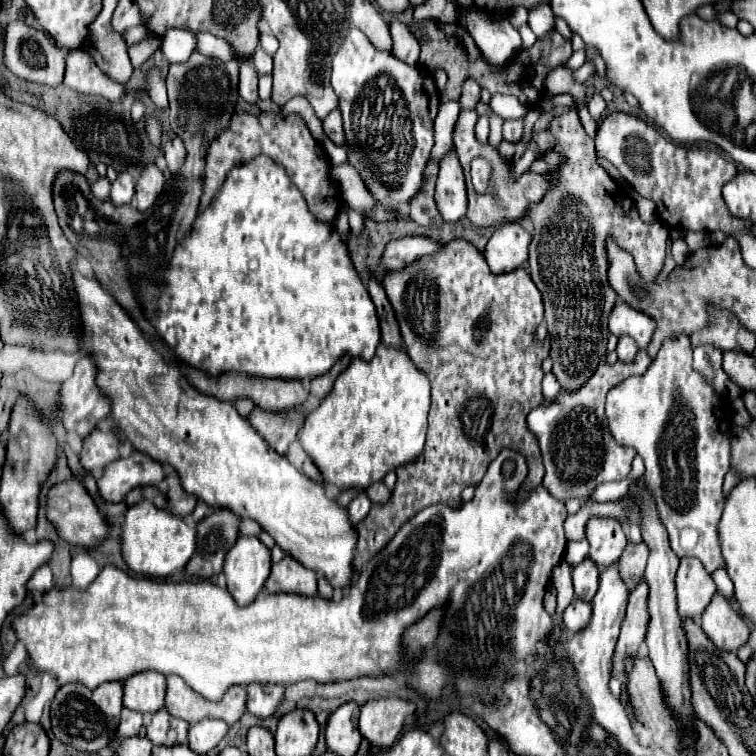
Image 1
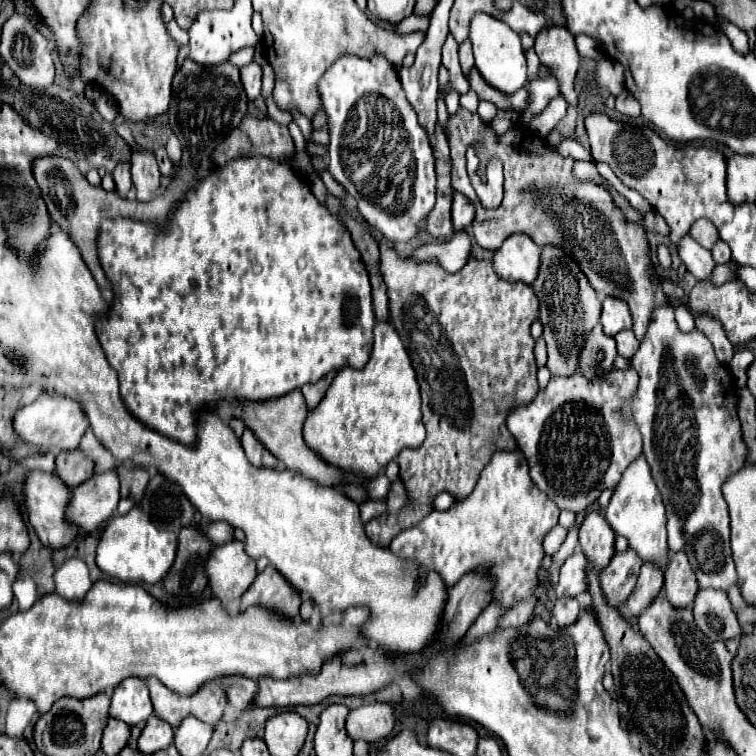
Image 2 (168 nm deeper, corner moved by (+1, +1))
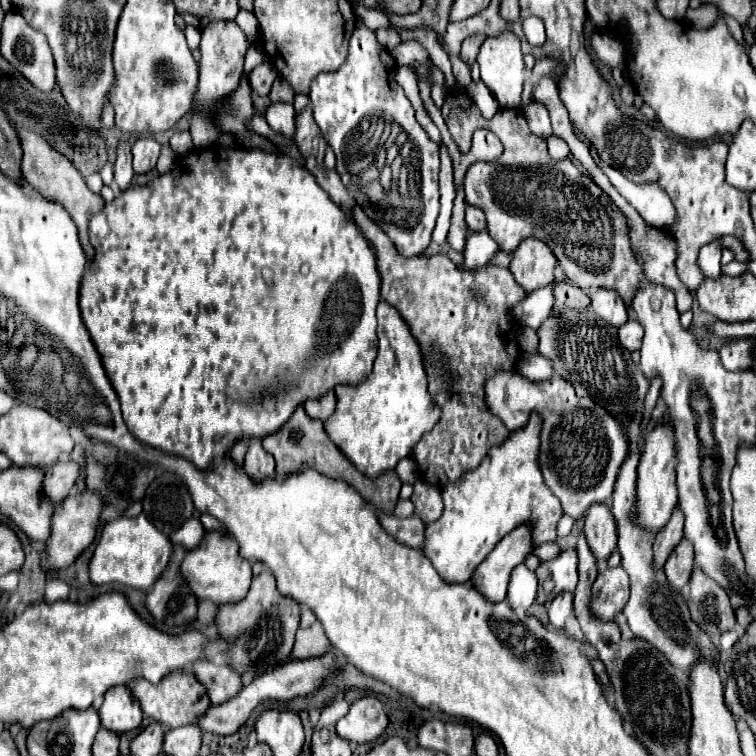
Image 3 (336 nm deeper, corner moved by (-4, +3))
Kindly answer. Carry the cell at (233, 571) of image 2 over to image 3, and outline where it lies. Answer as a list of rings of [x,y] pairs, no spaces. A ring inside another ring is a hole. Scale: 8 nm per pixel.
[[[218,530],[206,532],[204,538],[200,540],[200,544],[184,556],[184,560],[180,564],[180,574],[190,588],[190,594],[198,602],[210,600],[214,604],[240,602],[248,592],[248,584],[252,582],[250,562],[240,558],[236,540],[232,540],[230,536],[224,536],[224,532],[218,532]]]

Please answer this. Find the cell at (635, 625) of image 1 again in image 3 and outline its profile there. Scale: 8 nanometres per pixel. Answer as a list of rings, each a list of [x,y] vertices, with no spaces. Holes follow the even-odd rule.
[[[676,506],[672,512],[672,518],[656,534],[656,540],[654,540],[654,564],[656,564],[656,568],[664,566],[664,560],[670,556],[672,548],[682,540],[682,528],[684,528],[684,514]]]

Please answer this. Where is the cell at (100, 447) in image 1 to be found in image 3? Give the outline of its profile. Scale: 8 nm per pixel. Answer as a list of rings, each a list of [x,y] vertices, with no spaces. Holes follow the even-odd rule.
[[[66,460],[66,462],[56,462],[54,466],[48,468],[48,476],[44,472],[44,480],[42,480],[42,494],[54,502],[54,504],[60,504],[68,490],[74,486],[76,478],[78,478],[78,470],[80,466]]]

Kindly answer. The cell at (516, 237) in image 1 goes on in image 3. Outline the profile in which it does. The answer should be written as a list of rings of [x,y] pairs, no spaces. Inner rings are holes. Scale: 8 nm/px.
[[[534,238],[524,240],[524,244],[520,244],[520,248],[512,252],[510,272],[526,292],[532,292],[554,282],[556,266],[558,260],[552,250],[544,242]]]

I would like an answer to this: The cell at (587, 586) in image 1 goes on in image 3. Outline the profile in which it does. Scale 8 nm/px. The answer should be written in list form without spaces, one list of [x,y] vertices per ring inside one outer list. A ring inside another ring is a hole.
[[[564,550],[550,562],[550,574],[554,580],[554,594],[560,594],[564,590],[574,592],[576,582],[578,582],[578,572],[576,572],[576,550]]]

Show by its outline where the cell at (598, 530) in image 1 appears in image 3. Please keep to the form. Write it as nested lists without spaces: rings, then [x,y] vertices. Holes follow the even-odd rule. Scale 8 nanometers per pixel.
[[[592,504],[592,508],[588,508],[584,520],[584,536],[598,560],[598,566],[604,568],[608,556],[616,550],[618,540],[614,516],[606,504]]]

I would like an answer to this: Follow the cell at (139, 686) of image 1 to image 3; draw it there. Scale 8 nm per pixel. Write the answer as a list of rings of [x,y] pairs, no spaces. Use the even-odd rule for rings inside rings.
[[[126,686],[110,688],[104,694],[104,702],[98,708],[98,716],[100,716],[102,728],[112,730],[116,734],[136,730],[142,722],[140,704],[136,704],[136,700],[132,700],[132,694],[128,692]]]

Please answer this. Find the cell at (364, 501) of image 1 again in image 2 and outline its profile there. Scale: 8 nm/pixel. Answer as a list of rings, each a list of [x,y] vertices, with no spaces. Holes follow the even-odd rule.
[[[365,500],[365,502],[359,504],[359,510],[361,510],[361,520],[363,520],[363,524],[369,522],[371,518],[375,518],[375,516],[381,516],[381,514],[387,512],[383,500]]]

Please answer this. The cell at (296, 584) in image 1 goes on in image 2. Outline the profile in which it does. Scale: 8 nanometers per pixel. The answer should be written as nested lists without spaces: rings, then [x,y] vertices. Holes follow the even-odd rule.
[[[267,566],[263,572],[259,572],[247,594],[243,594],[241,610],[255,604],[275,608],[283,616],[291,616],[291,620],[295,620],[301,606],[301,594],[287,582],[287,578],[283,578],[279,570]]]

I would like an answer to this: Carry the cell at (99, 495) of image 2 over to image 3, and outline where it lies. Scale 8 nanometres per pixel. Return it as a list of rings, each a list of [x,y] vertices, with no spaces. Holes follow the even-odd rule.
[[[88,490],[74,498],[66,498],[62,504],[56,504],[56,510],[52,512],[50,538],[46,542],[48,558],[42,560],[42,570],[46,570],[46,572],[64,570],[82,554],[82,550],[86,550],[90,546],[90,542],[96,536],[96,526],[98,526],[102,508],[104,508],[104,502],[100,500],[100,496],[92,496],[92,492],[88,492]]]

